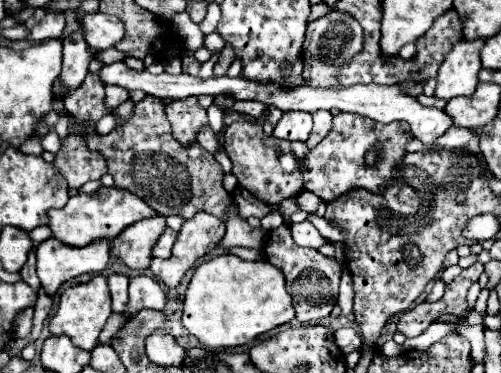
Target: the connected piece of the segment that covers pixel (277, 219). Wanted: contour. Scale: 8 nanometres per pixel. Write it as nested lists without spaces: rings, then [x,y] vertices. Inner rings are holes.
[[[270,212],[262,218],[262,228],[272,230],[272,228],[278,228],[282,222],[284,222],[284,216],[280,212]]]

